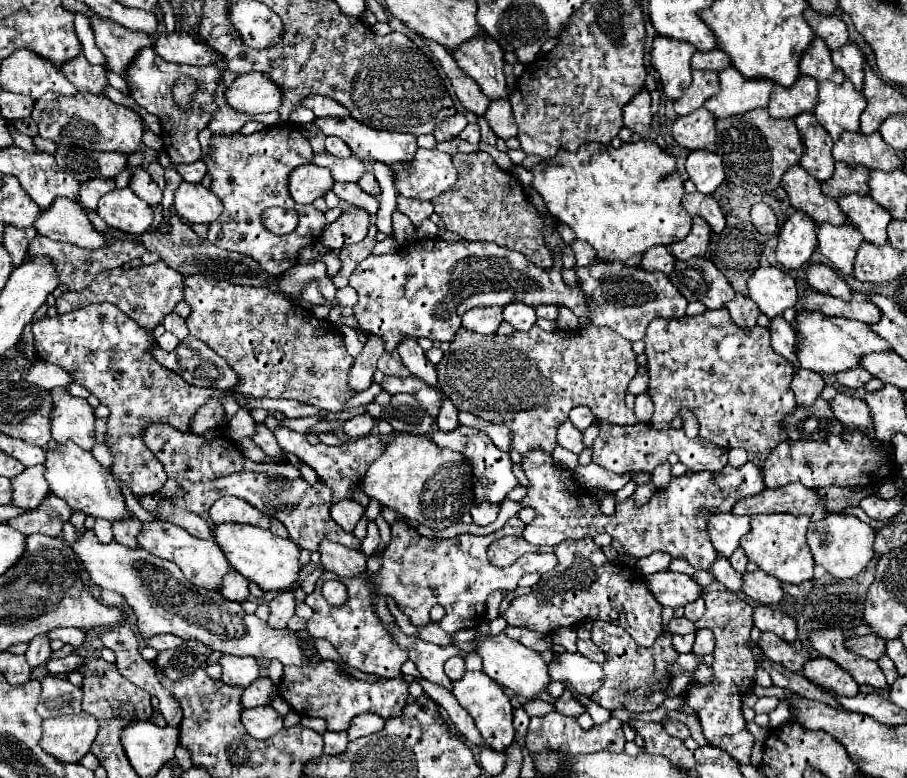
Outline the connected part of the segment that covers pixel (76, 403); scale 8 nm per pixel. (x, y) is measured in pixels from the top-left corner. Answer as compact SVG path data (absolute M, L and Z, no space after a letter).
M66 387L50 389L54 407L52 407L52 439L58 443L74 441L78 447L92 451L94 439L94 409L86 399L74 397Z

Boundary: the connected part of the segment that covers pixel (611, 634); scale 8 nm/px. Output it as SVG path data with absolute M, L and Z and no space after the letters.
M594 621L592 625L592 641L606 653L606 661L602 663L604 669L604 685L590 695L604 709L626 709L632 713L646 713L662 707L666 695L666 687L672 679L668 665L676 663L678 653L672 647L672 633L662 633L652 647L640 647L634 639L614 623Z

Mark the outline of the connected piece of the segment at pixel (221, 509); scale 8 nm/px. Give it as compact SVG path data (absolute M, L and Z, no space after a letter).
M222 497L218 499L210 511L210 521L214 525L220 523L246 523L246 525L258 525L262 529L270 527L270 519L266 515L262 515L258 509L250 507L244 499L236 499L236 497Z

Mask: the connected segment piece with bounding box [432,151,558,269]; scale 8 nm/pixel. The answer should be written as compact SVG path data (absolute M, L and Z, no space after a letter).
M458 153L452 155L452 163L458 169L458 181L434 197L434 211L444 221L446 229L460 233L466 241L492 241L500 247L520 251L534 265L550 269L554 253L544 241L544 225L556 225L556 219L544 219L542 213L532 205L524 187L512 171L500 169L488 153Z

